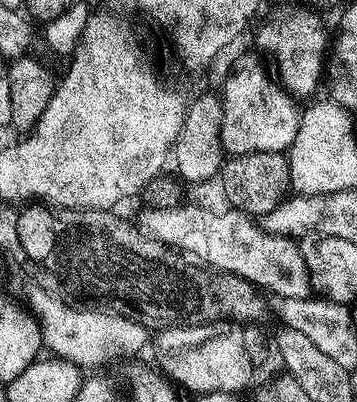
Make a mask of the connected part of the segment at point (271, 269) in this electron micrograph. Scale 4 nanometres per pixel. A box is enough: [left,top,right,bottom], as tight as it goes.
[159,204,311,297]

